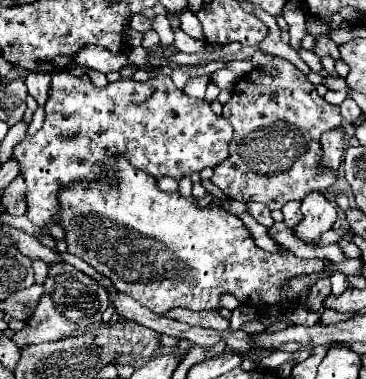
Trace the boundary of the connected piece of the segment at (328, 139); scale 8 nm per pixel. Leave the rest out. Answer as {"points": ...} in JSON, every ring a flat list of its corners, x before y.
{"points":[[336,127,332,131,326,131,320,137,320,145,322,145,322,165,326,165,326,169,338,169,342,155,344,155,344,147,346,147,346,139,344,139,344,129]]}

